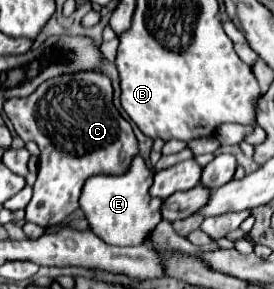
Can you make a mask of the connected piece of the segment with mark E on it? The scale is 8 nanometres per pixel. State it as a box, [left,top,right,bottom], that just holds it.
[80,155,162,245]

